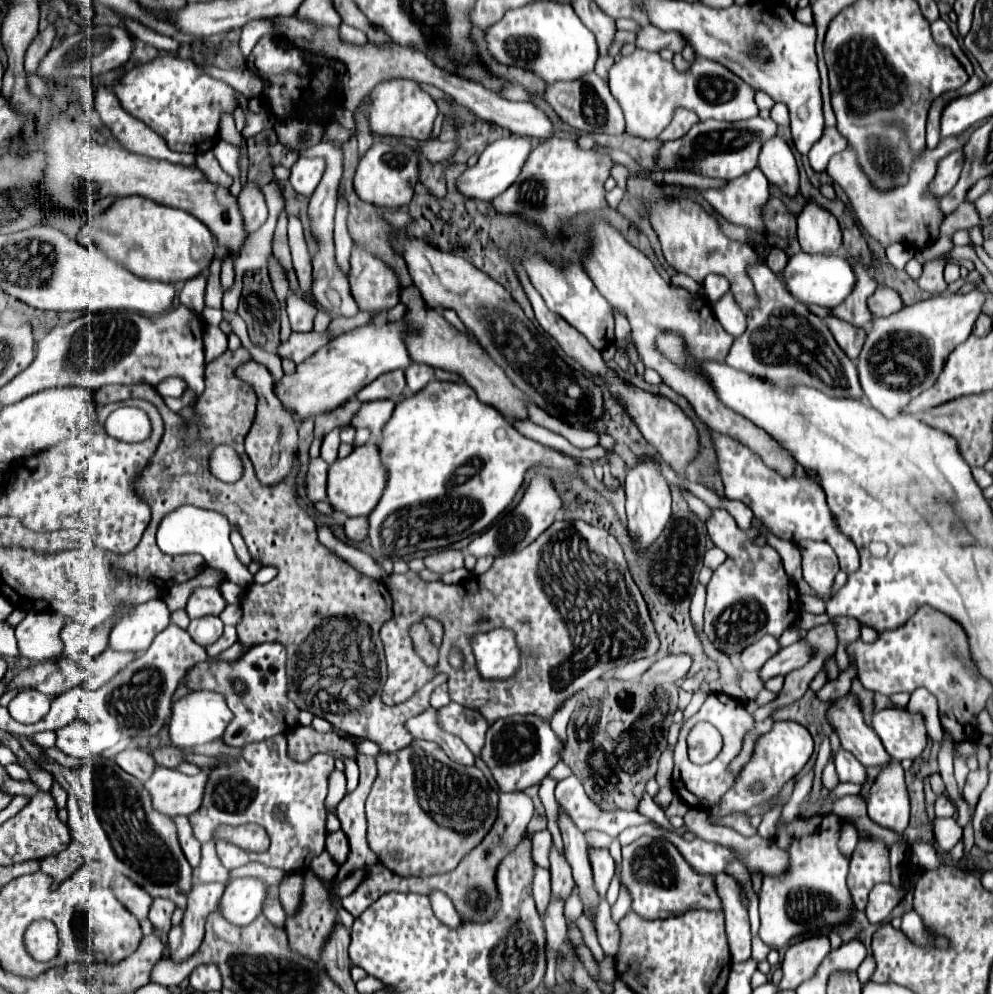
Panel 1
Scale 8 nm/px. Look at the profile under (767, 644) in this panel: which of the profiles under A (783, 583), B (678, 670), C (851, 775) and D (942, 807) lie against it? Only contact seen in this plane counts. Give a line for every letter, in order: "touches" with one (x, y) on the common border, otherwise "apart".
A: touches (757, 641)
B: apart
C: apart
D: apart

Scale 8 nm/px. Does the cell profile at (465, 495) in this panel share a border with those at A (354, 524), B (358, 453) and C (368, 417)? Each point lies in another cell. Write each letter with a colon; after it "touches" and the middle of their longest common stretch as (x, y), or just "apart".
A: touches (367, 527)
B: touches (385, 480)
C: touches (385, 423)

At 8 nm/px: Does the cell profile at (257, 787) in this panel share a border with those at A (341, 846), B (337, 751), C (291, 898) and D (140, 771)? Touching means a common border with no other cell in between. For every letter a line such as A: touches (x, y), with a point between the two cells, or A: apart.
A: touches (325, 840)
B: touches (308, 759)
C: touches (295, 871)
D: apart

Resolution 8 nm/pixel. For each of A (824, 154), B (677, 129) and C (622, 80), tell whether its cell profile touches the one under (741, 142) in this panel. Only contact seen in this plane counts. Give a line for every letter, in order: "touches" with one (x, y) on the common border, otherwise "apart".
A: apart
B: touches (688, 131)
C: touches (728, 121)

